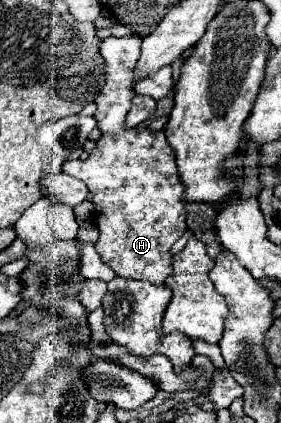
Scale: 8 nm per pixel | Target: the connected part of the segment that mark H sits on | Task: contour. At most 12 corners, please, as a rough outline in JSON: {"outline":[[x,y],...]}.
{"outline":[[141,38],[101,40],[103,132],[65,162],[93,194],[95,250],[163,284],[185,234],[163,132],[125,128]]}

